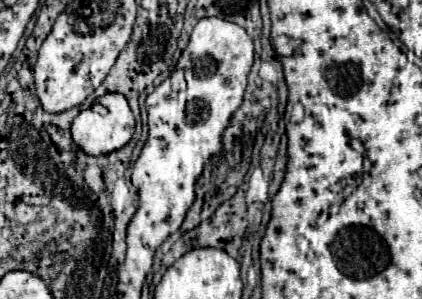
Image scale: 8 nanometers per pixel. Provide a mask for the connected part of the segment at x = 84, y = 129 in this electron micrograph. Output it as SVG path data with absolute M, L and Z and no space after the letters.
M108 92L108 94L100 96L96 102L106 106L108 112L98 114L92 108L86 108L72 122L72 138L76 140L76 144L80 144L80 148L84 148L84 152L88 152L92 156L110 154L114 150L126 146L134 134L134 116L132 116L132 110L130 110L130 106L122 94L110 94Z

